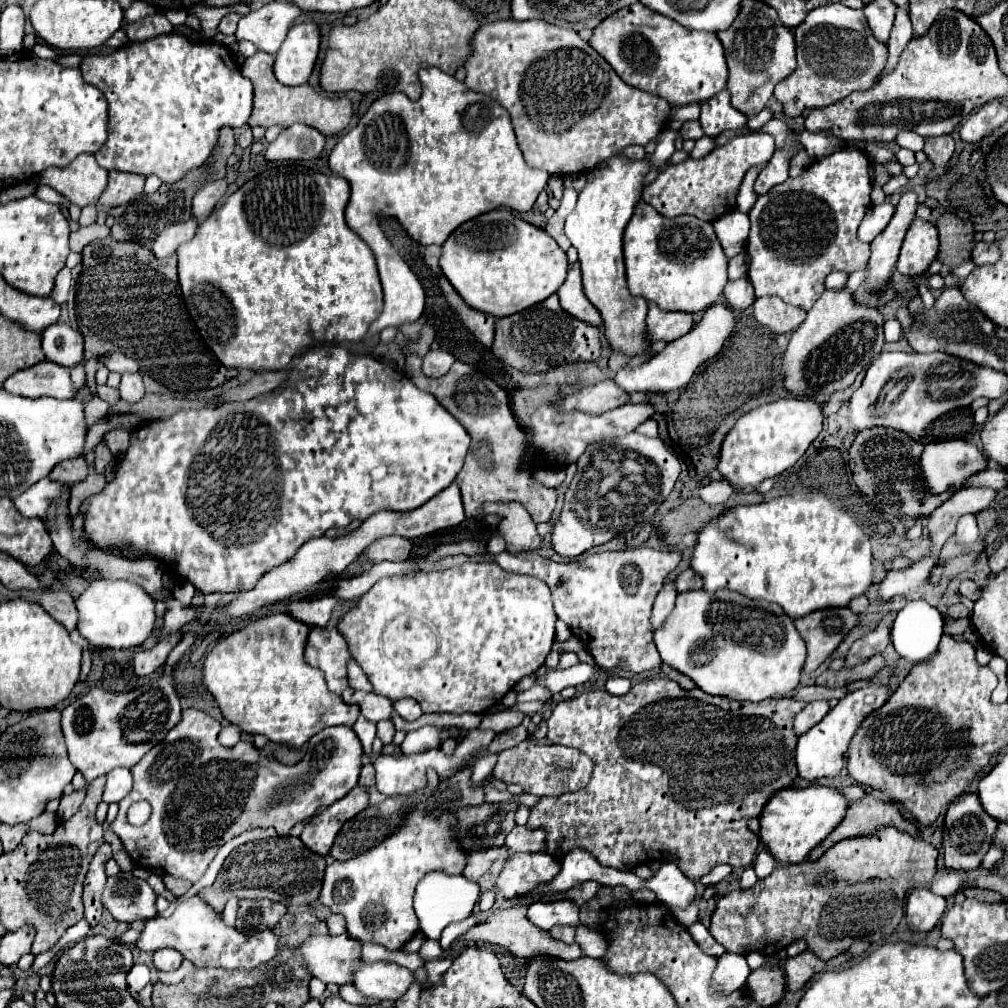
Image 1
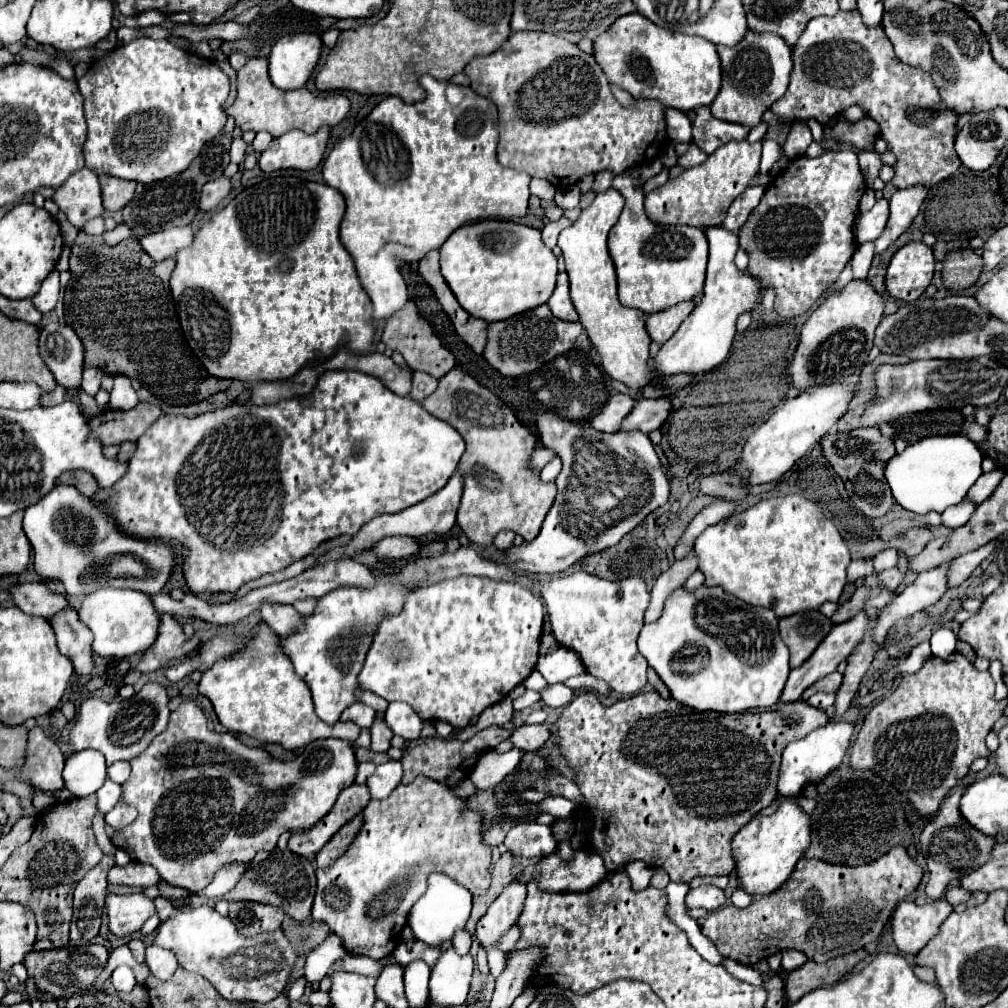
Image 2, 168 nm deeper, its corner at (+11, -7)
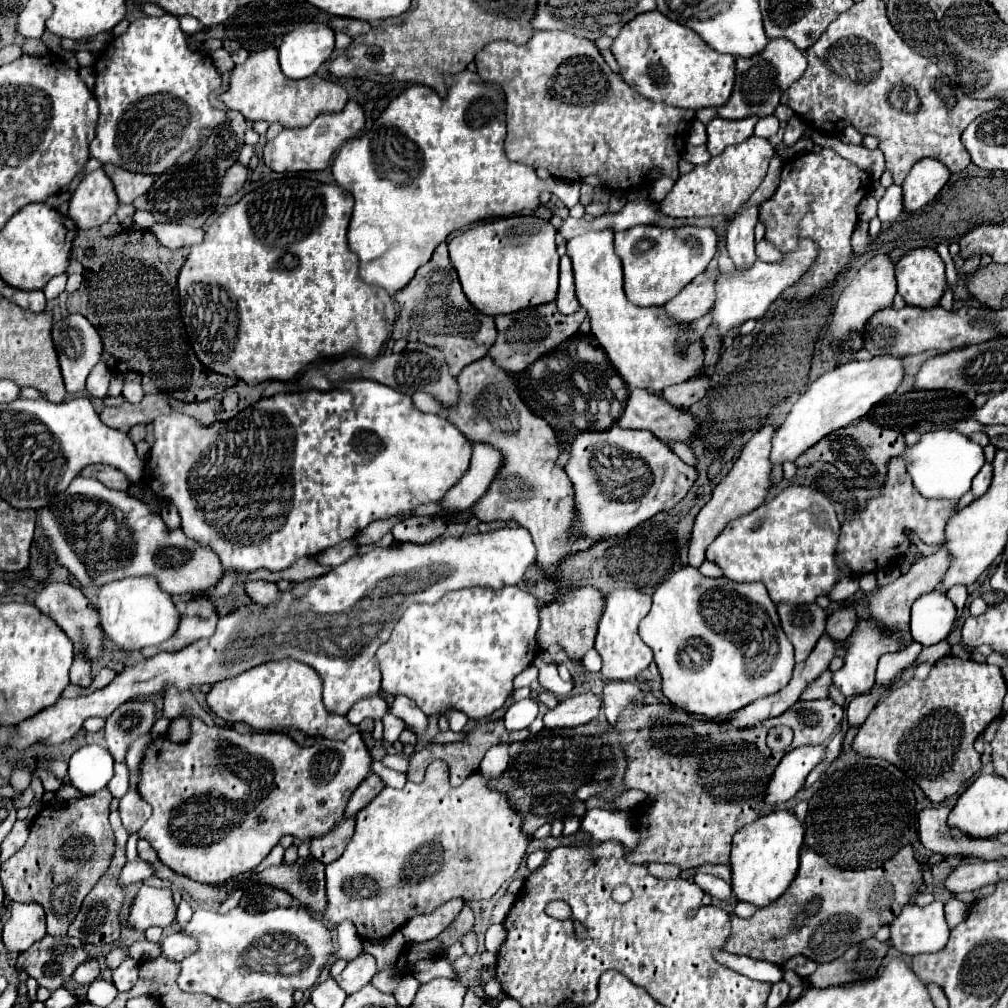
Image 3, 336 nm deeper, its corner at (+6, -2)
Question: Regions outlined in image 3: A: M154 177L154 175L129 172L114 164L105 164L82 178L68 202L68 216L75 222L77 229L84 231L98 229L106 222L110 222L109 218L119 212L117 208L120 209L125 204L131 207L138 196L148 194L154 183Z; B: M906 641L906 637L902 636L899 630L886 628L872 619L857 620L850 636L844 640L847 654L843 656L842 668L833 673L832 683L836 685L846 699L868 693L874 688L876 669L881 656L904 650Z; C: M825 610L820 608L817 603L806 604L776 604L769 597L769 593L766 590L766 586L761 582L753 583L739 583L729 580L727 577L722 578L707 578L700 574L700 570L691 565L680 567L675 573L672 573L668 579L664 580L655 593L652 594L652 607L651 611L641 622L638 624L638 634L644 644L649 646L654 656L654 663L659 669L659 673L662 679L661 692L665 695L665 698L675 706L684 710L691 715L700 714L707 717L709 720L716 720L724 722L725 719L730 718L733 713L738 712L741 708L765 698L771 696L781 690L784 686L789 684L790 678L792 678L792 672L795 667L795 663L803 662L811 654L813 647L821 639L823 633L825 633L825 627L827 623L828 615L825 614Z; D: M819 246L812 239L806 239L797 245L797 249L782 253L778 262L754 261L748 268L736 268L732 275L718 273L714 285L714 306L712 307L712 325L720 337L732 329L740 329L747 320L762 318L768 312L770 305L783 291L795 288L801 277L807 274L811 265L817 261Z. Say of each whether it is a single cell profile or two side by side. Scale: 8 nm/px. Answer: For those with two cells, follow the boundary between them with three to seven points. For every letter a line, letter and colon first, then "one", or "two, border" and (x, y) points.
A: two, border (102, 167), (102, 170), (113, 185), (117, 201), (121, 206)
B: one
C: two, border (776, 605), (780, 627), (793, 647), (793, 658), (796, 662)
D: one

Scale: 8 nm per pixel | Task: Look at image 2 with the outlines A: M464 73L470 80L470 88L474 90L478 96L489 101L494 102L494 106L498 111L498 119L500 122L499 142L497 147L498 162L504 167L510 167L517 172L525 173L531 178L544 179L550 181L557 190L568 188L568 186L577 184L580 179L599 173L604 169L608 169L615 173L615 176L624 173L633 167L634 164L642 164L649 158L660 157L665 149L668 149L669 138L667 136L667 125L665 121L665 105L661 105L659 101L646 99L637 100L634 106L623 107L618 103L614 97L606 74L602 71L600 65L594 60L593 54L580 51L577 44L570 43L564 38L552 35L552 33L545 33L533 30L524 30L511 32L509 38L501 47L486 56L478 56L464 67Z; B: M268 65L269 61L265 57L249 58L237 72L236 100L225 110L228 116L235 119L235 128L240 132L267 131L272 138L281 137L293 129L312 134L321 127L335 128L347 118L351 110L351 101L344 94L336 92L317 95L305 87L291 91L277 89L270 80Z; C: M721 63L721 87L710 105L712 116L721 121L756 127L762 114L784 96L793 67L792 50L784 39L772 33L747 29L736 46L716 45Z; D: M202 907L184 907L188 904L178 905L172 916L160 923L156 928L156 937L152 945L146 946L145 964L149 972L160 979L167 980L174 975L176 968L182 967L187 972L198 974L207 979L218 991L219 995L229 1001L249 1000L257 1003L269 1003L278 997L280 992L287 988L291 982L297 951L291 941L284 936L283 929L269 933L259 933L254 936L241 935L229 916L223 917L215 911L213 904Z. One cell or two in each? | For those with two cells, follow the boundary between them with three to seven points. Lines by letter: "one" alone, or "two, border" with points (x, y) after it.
A: one
B: one
C: one
D: two, border (153, 944), (167, 948), (179, 965)

